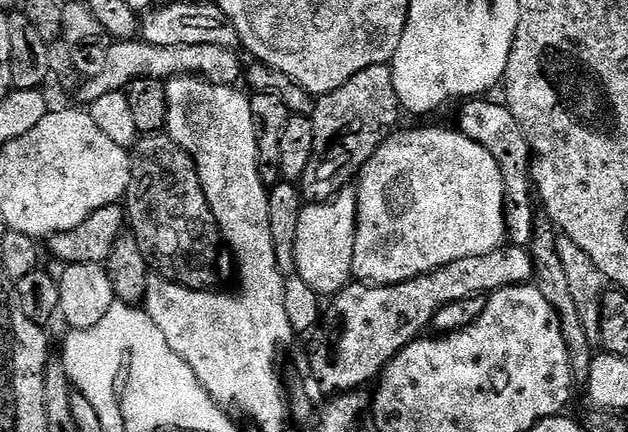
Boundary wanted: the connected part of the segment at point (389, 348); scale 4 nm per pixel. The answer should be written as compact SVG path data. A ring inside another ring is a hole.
M505 243L494 251L486 251L486 255L474 255L470 259L458 259L458 263L446 263L446 267L427 273L421 277L398 285L370 285L353 283L347 285L337 296L331 298L332 305L323 310L318 328L312 341L312 354L308 361L312 364L312 377L320 384L324 395L354 393L365 388L364 384L375 382L380 373L411 341L417 340L431 326L434 315L448 303L458 303L458 299L466 299L470 295L491 295L515 285L526 285L533 280L535 274L531 252L523 245Z

